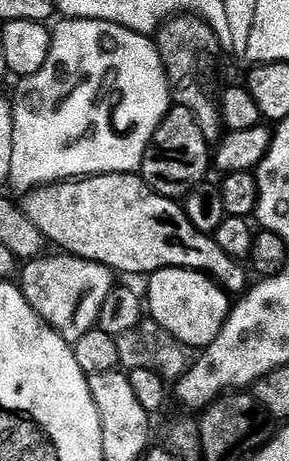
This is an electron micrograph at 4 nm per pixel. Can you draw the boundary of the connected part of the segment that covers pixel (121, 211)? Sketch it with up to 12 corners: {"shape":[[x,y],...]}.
{"shape":[[136,173],[25,190],[61,252],[147,277],[244,271]]}

